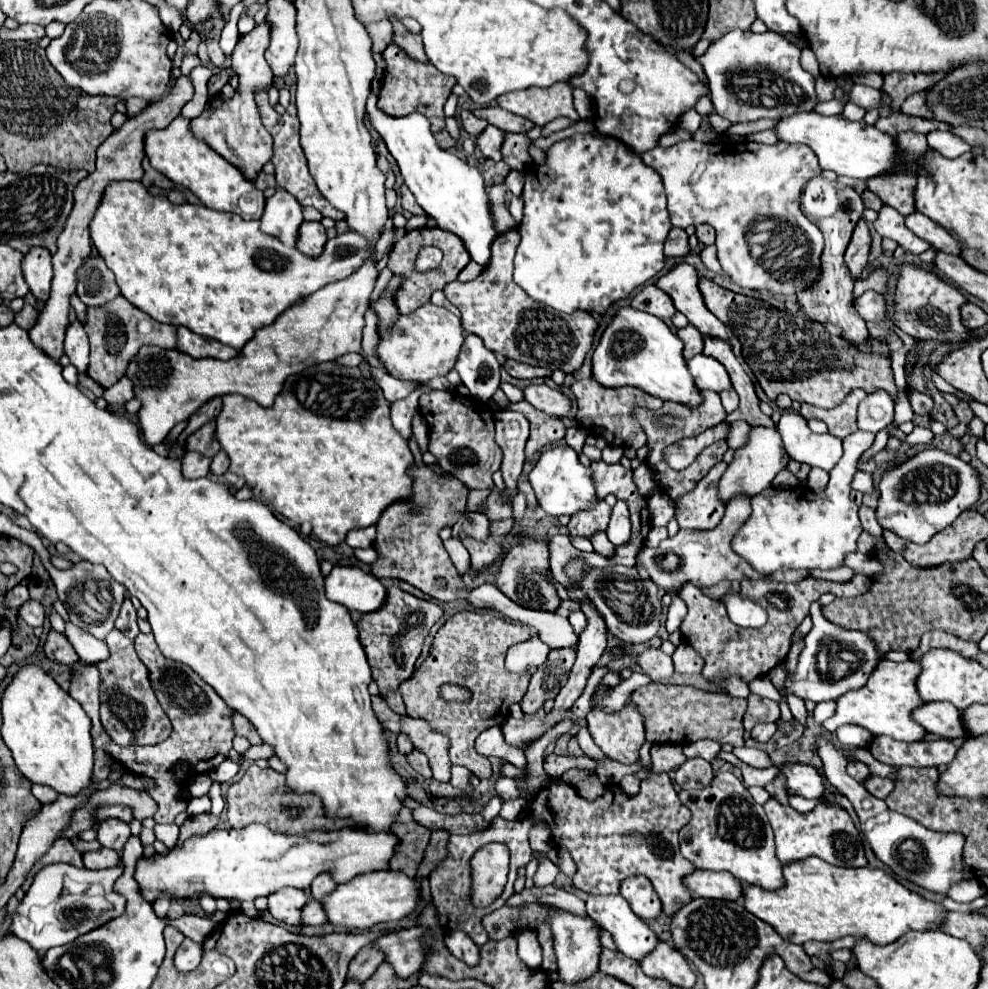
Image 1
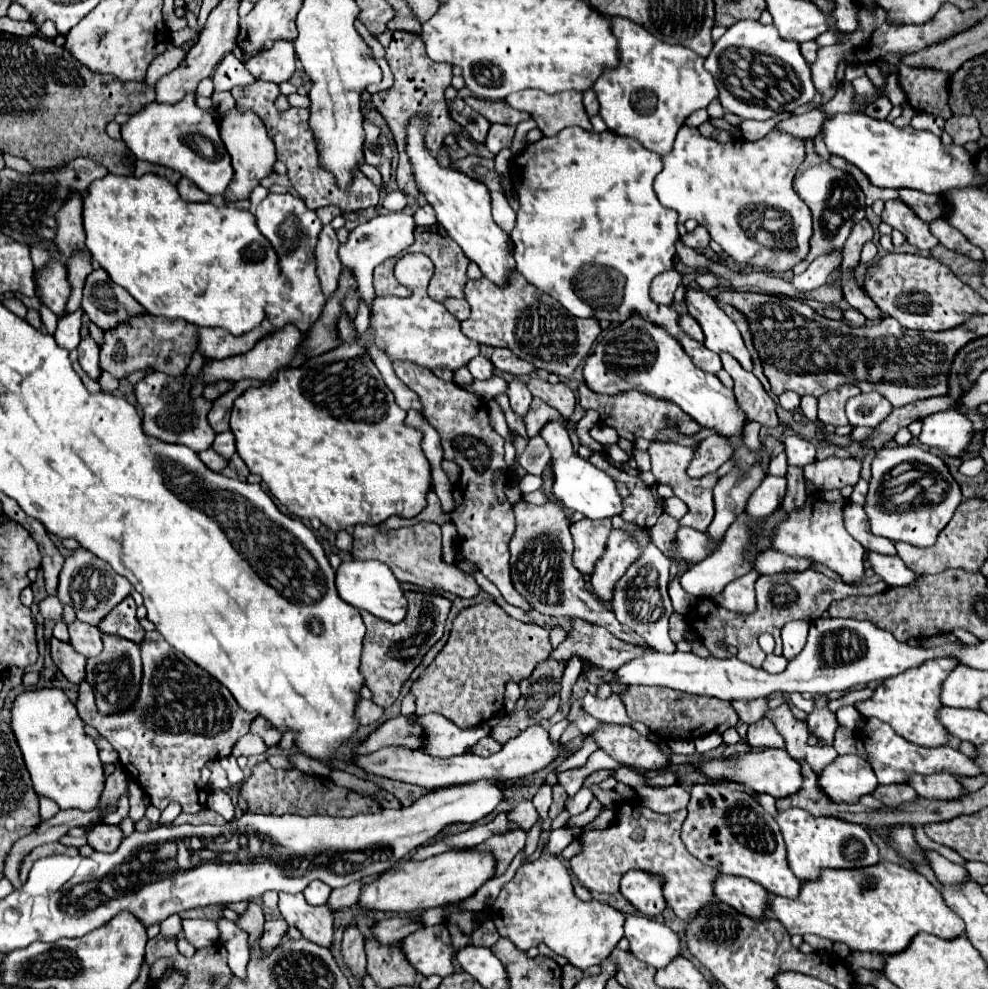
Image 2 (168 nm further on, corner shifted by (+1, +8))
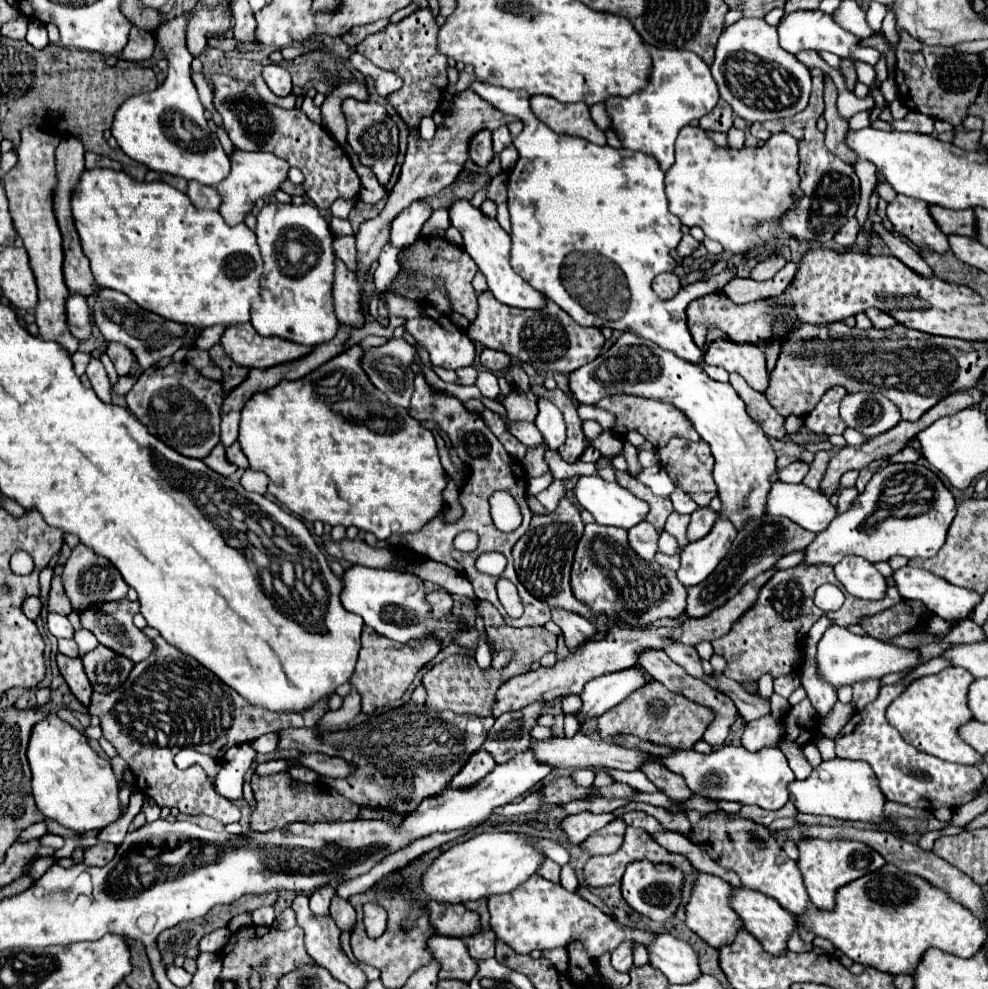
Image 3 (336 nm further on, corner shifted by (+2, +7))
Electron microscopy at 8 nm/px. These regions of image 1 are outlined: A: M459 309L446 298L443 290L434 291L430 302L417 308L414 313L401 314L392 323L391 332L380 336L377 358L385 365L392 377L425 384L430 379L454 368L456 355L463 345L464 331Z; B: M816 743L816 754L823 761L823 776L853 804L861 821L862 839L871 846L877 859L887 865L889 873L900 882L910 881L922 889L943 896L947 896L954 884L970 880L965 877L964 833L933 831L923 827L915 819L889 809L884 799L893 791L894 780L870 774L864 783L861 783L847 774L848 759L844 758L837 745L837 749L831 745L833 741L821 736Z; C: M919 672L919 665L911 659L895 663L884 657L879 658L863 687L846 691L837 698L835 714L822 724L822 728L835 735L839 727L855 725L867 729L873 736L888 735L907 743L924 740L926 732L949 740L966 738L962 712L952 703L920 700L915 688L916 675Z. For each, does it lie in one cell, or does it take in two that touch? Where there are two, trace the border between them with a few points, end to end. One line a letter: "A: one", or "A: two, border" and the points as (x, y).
A: two, border (429, 302), (448, 308), (459, 316)
B: two, border (863, 783), (872, 794), (883, 799)
C: two, border (923, 703), (917, 706), (910, 713), (910, 716), (924, 728), (925, 732)

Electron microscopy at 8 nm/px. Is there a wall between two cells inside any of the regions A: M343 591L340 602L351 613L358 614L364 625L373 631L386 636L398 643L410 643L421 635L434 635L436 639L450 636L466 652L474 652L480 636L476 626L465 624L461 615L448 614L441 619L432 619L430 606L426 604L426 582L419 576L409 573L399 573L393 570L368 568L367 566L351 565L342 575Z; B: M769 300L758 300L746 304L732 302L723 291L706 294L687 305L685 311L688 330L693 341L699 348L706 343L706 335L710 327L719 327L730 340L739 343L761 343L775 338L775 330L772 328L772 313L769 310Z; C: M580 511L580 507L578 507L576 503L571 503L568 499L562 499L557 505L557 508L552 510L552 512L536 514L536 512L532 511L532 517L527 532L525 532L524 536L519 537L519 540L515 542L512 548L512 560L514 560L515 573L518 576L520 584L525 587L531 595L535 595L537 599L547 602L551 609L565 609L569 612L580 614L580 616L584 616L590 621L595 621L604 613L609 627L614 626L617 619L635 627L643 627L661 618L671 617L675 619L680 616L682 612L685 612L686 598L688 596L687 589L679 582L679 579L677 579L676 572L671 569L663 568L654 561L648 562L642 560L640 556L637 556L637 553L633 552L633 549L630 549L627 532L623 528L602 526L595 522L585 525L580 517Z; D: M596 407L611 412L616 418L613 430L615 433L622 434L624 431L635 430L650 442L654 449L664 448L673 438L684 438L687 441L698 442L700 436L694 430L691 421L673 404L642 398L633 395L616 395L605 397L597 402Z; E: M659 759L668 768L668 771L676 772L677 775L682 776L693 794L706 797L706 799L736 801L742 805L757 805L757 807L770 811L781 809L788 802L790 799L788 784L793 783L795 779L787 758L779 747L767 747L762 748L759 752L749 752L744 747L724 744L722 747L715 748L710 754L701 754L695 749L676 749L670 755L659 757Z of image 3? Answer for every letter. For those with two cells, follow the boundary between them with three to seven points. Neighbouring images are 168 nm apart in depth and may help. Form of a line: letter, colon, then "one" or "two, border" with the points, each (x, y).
A: one
B: one
C: two, border (586, 525), (575, 546), (569, 583), (572, 594), (586, 605), (595, 619)
D: one
E: one

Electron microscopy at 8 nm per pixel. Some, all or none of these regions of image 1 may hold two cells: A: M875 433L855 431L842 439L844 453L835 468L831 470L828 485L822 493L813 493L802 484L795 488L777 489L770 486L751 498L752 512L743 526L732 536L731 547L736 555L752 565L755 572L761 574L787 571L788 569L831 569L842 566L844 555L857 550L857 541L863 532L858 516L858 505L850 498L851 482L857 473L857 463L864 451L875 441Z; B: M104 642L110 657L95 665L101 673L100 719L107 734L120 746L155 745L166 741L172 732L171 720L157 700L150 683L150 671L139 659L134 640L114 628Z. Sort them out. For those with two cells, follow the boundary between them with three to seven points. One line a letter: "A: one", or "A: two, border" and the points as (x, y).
A: one
B: one

